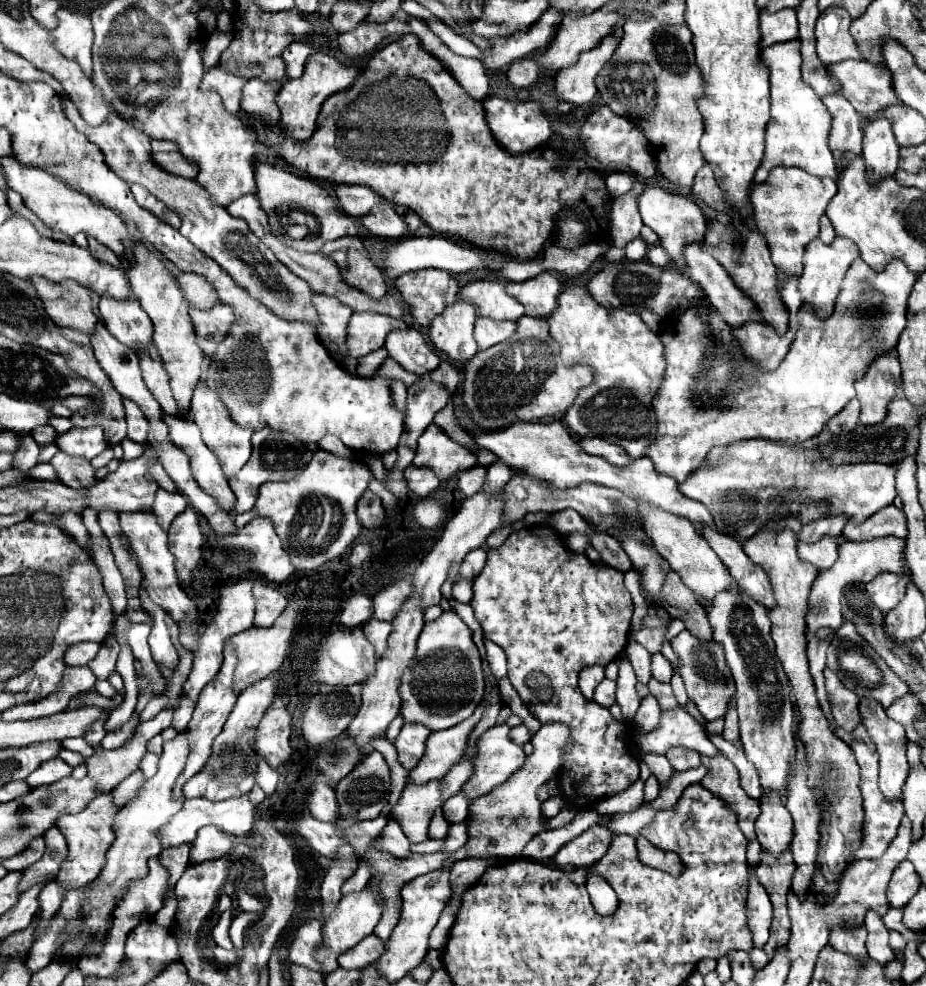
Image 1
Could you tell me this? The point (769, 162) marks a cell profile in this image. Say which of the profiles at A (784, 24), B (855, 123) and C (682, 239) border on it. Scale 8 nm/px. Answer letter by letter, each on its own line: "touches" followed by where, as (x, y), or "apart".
A: touches (780, 42)
B: touches (829, 134)
C: apart

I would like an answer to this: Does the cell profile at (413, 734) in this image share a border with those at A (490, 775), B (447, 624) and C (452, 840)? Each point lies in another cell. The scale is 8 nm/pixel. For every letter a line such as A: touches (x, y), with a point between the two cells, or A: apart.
A: apart
B: touches (421, 723)
C: apart

